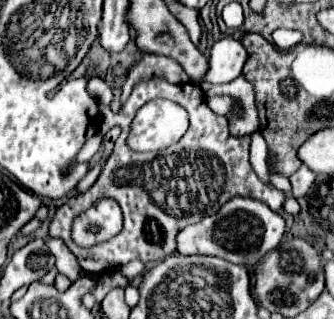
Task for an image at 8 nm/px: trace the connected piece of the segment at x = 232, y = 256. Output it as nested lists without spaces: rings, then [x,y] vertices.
[[[234,197],[220,207],[218,213],[190,225],[178,233],[178,253],[180,255],[210,255],[220,257],[230,263],[240,263],[252,267],[268,251],[276,249],[284,235],[284,219],[268,209],[262,201],[250,197]]]

